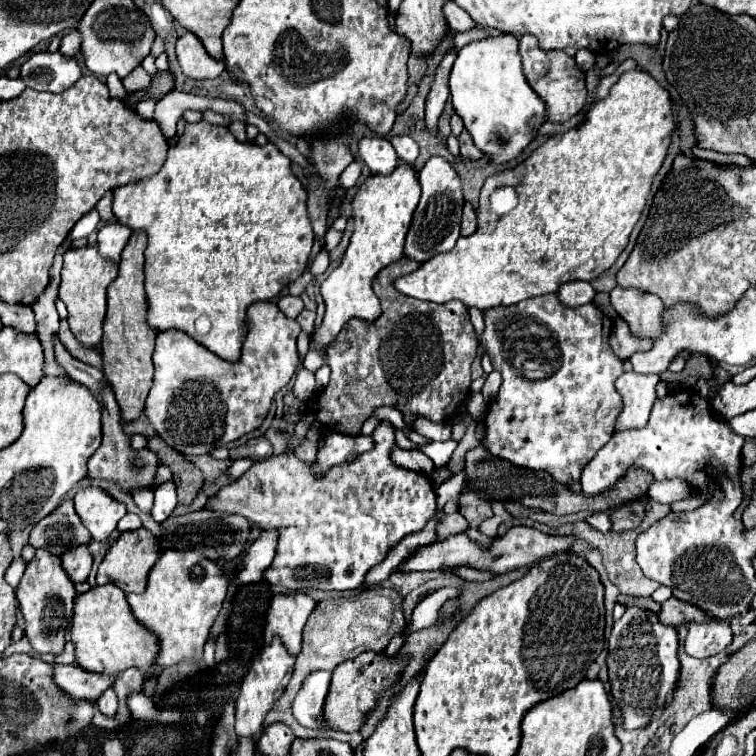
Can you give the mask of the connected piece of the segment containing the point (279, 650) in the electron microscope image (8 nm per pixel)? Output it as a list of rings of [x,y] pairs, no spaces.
[[[274,639],[270,645],[266,645],[260,653],[260,659],[254,661],[248,669],[248,673],[242,679],[242,691],[236,701],[236,725],[234,731],[242,739],[256,739],[262,733],[262,723],[266,719],[266,713],[272,709],[272,705],[280,699],[284,693],[292,669],[294,669],[294,657],[288,655],[288,651],[282,647],[278,639]]]

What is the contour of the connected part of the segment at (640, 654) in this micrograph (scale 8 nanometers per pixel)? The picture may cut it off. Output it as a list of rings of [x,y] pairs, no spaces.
[[[628,607],[626,613],[614,623],[608,641],[608,673],[612,697],[624,713],[624,727],[638,729],[650,723],[652,713],[662,709],[672,695],[678,675],[678,635],[670,625],[662,625],[658,615],[640,607]]]

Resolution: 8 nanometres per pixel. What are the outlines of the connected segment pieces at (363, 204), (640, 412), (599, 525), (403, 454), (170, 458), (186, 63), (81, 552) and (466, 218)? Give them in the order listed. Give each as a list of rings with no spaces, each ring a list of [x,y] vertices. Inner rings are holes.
[[[400,161],[390,175],[370,175],[358,187],[350,203],[352,219],[354,219],[354,231],[350,243],[342,255],[340,265],[320,285],[320,295],[326,303],[326,315],[322,327],[312,333],[310,351],[302,361],[302,365],[310,373],[314,373],[324,363],[320,349],[326,349],[334,341],[334,337],[340,333],[340,329],[348,319],[352,317],[376,319],[382,313],[378,297],[372,293],[370,283],[382,267],[398,261],[404,255],[402,253],[404,237],[412,213],[418,205],[418,199],[420,199],[420,183],[416,179],[416,171],[412,169],[412,165],[404,161]]]
[[[626,371],[626,375],[618,377],[616,389],[622,395],[624,405],[614,423],[616,431],[646,427],[652,405],[656,401],[658,383],[658,375],[638,375],[634,371]]]
[[[594,513],[586,519],[594,529],[602,531],[602,533],[608,533],[612,531],[612,521],[610,521],[610,515],[608,513]]]
[[[394,447],[394,463],[398,463],[400,467],[414,467],[416,471],[426,471],[426,473],[434,469],[432,459],[426,457],[420,449],[404,451],[400,447]]]
[[[158,435],[146,437],[146,439],[148,439],[150,451],[156,453],[160,463],[170,467],[172,479],[178,485],[176,487],[178,503],[182,503],[182,505],[192,503],[192,499],[196,497],[196,493],[202,487],[202,473],[200,473],[200,469],[194,463],[190,463],[184,455],[174,451],[172,447],[166,447],[166,443],[162,443],[162,439],[158,439]]]
[[[186,31],[178,39],[176,55],[178,55],[178,63],[182,67],[182,73],[188,79],[194,79],[194,81],[218,79],[224,71],[224,61],[210,57],[194,33]]]
[[[76,547],[74,551],[66,551],[66,555],[62,555],[62,567],[74,583],[84,583],[92,567],[92,555],[88,547]]]
[[[466,201],[464,203],[464,213],[462,213],[462,235],[470,235],[476,231],[476,213],[472,205]]]

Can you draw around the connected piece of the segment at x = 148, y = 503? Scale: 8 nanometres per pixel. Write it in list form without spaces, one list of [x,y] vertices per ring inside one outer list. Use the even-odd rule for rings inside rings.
[[[134,487],[132,489],[132,499],[136,501],[136,505],[140,507],[140,511],[144,513],[150,513],[150,507],[152,507],[152,489],[150,487]]]

